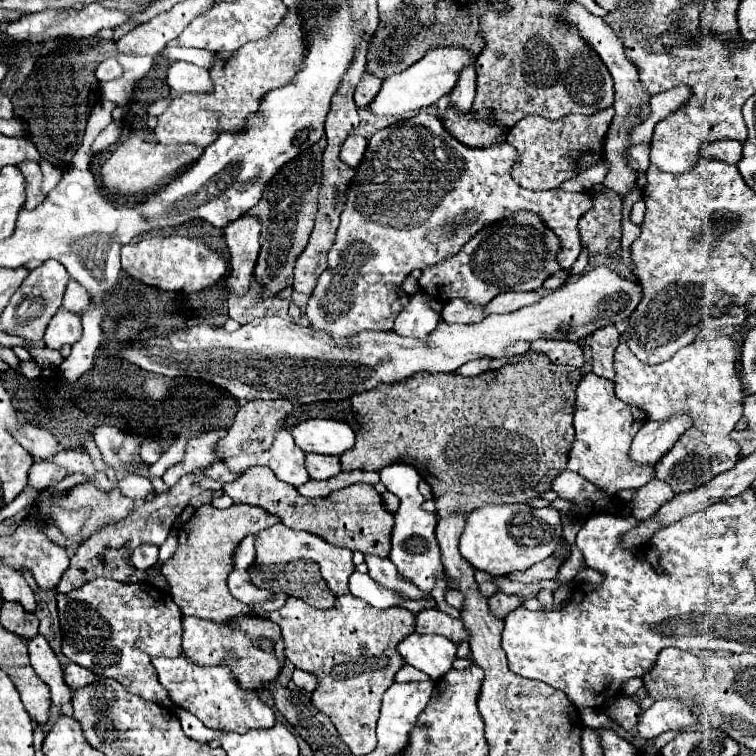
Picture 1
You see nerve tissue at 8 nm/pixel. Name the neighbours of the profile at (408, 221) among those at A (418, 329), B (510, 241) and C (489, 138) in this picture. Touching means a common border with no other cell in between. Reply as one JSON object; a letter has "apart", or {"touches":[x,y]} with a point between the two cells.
{"A":{"touches":[399,312]},"B":{"touches":[503,218]},"C":{"touches":[463,143]}}

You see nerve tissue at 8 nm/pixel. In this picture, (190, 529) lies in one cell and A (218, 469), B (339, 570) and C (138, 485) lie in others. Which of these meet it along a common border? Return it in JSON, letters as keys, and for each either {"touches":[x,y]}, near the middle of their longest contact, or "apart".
{"A":"apart","B":{"touches":[267,528]},"C":"apart"}

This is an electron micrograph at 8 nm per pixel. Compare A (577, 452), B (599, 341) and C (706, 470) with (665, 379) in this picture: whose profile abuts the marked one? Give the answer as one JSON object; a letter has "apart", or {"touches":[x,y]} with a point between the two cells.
{"A":{"touches":[629,403]},"B":{"touches":[613,358]},"C":{"touches":[709,432]}}

